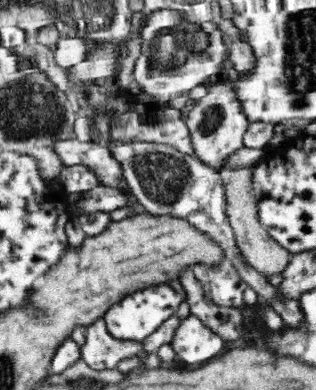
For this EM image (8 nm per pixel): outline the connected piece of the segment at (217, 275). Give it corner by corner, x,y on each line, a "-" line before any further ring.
228,257
220,269
202,269
201,266
195,266
192,272
199,280
203,295
213,305
231,309
245,305
244,291
248,286
239,277

